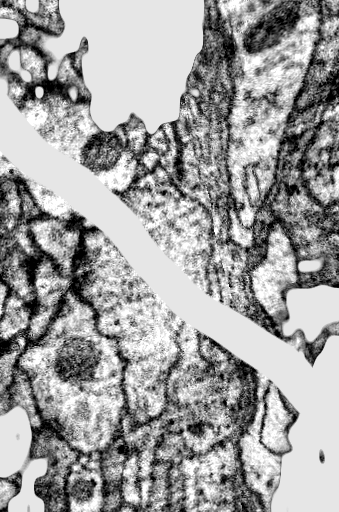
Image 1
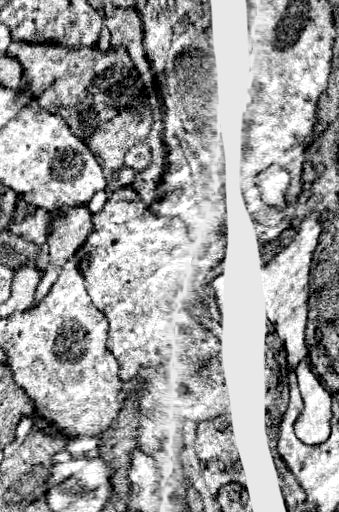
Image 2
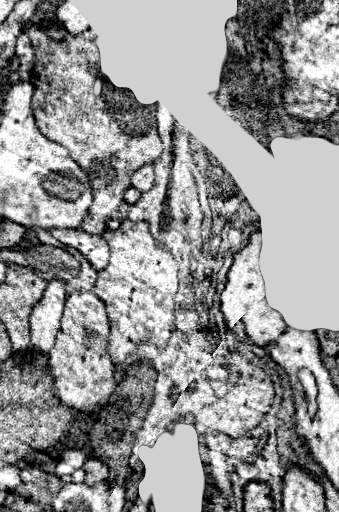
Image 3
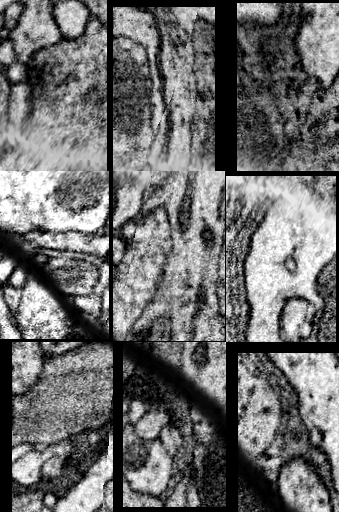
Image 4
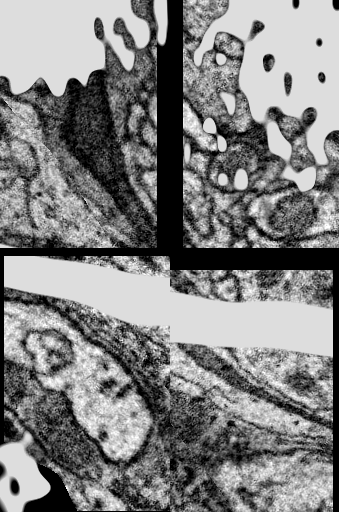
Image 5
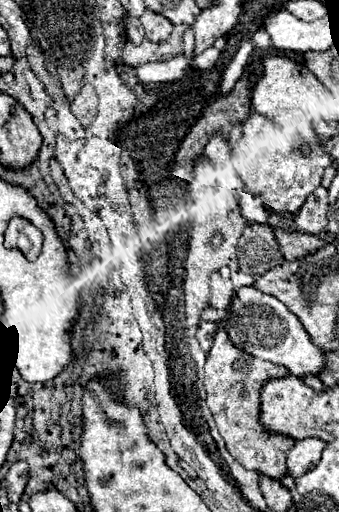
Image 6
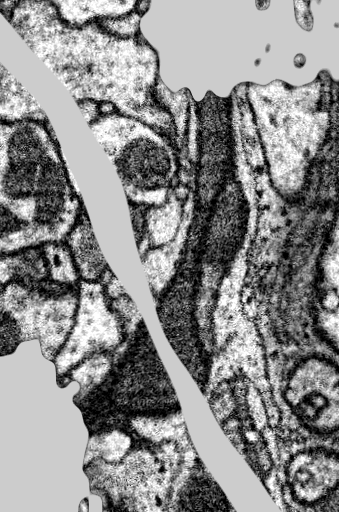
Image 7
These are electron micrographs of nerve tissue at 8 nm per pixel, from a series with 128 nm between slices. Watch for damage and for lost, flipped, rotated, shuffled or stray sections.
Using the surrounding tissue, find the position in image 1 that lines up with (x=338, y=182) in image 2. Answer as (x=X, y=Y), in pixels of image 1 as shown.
(x=315, y=177)

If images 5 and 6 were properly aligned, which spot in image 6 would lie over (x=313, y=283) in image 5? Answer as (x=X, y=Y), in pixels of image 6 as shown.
(x=275, y=390)

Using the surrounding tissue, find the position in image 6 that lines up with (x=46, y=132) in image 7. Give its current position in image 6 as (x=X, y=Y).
(x=325, y=358)

